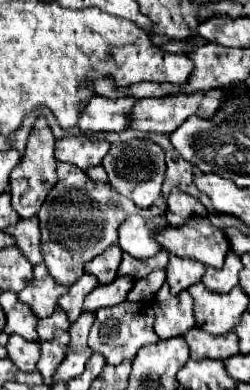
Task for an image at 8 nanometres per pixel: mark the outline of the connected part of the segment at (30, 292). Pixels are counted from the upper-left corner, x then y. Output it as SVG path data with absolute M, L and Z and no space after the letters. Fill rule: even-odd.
M37 264L33 268L33 280L27 288L23 288L17 298L27 304L39 318L51 316L57 308L57 300L61 294L67 292L67 286L57 284L49 272L45 272L45 264Z

